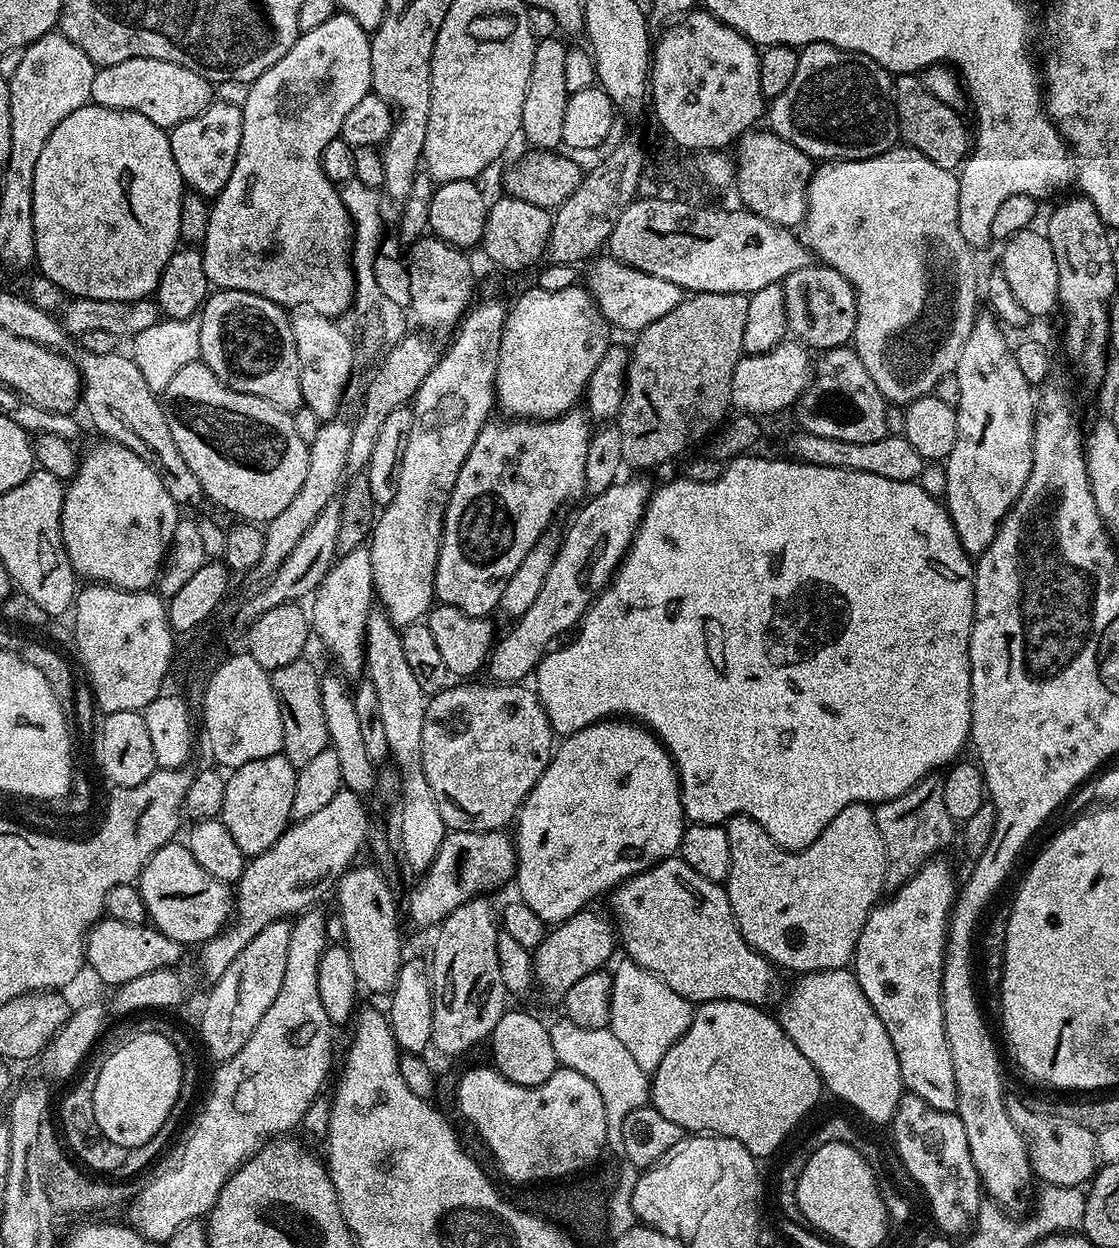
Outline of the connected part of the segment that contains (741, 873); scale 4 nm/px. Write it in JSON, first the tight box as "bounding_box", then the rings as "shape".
{"bounding_box":[723,804,888,974],"shape":[[[867,804],[846,806],[846,810],[842,810],[842,814],[838,814],[838,818],[834,818],[834,822],[830,822],[830,826],[826,826],[826,830],[822,830],[820,837],[800,852],[789,852],[787,848],[781,848],[779,844],[773,842],[766,829],[758,826],[758,822],[754,822],[749,816],[732,816],[723,827],[726,830],[726,842],[730,842],[730,870],[726,881],[728,897],[730,898],[734,918],[738,922],[738,930],[742,934],[742,938],[746,938],[748,945],[758,954],[765,956],[769,964],[777,969],[789,968],[790,971],[796,972],[795,974],[848,968],[853,963],[856,955],[856,947],[858,946],[858,938],[862,934],[862,926],[866,926],[868,916],[881,899],[880,891],[885,891],[888,878],[888,855],[886,854],[886,846],[882,842],[882,834],[878,830],[875,811]]]}

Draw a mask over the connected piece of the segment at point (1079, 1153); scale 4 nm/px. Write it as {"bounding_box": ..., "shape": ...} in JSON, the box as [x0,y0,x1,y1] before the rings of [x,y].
{"bounding_box":[1006,1096,1100,1188],"shape":[[[1010,1096],[1006,1102],[1010,1122],[1013,1122],[1014,1128],[1023,1134],[1028,1143],[1033,1173],[1039,1179],[1041,1177],[1044,1184],[1075,1188],[1091,1181],[1100,1166],[1097,1135],[1093,1129],[1071,1122],[1065,1116],[1030,1110],[1023,1099]]]}

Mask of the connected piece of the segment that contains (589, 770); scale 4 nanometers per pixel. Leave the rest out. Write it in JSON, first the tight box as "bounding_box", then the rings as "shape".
{"bounding_box":[514,718,686,926],"shape":[[[609,718],[607,720],[597,720],[595,724],[586,726],[582,730],[578,730],[573,736],[565,736],[555,745],[552,753],[552,761],[546,766],[546,770],[542,774],[542,778],[538,778],[538,782],[534,786],[534,790],[530,790],[528,797],[524,799],[524,804],[521,806],[520,811],[514,821],[514,843],[516,846],[516,874],[514,877],[514,885],[518,891],[519,899],[526,902],[526,906],[530,906],[530,910],[534,910],[534,914],[538,914],[538,918],[542,918],[545,925],[555,926],[557,924],[563,924],[564,921],[569,920],[571,916],[576,916],[579,912],[585,911],[589,907],[588,904],[591,900],[596,900],[600,895],[611,893],[613,888],[617,888],[619,884],[630,879],[632,876],[636,876],[639,872],[645,872],[647,868],[651,868],[653,864],[658,863],[659,860],[667,860],[673,855],[680,847],[680,840],[684,836],[684,830],[686,827],[686,817],[684,815],[684,807],[682,806],[682,798],[680,797],[680,777],[676,775],[676,765],[672,763],[672,755],[668,753],[668,749],[660,743],[659,738],[655,734],[648,731],[647,728],[641,726],[639,723],[633,722],[628,718]]]}

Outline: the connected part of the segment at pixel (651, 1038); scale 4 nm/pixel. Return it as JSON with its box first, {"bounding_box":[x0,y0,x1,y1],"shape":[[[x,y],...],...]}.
{"bounding_box":[609,959,694,1073],"shape":[[[621,959],[616,972],[611,973],[612,977],[612,1004],[609,1007],[610,1031],[626,1051],[634,1057],[634,1062],[642,1066],[646,1073],[656,1071],[658,1062],[666,1058],[666,1050],[686,1034],[686,1030],[692,1021],[694,1011],[693,1001],[682,998],[662,978],[655,976],[650,970],[638,966],[632,960]]]}

